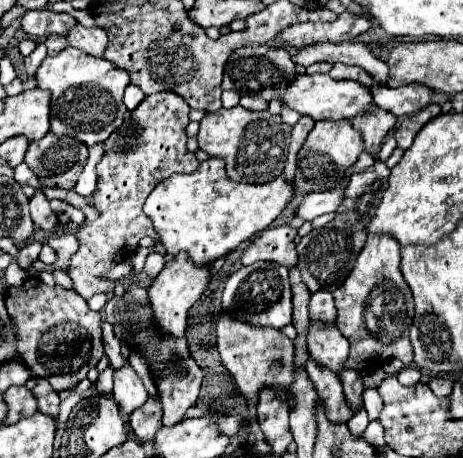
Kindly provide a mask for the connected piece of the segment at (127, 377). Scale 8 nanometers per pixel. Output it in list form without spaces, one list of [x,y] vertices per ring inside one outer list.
[[[130,366],[114,372],[112,396],[118,402],[124,416],[130,416],[134,410],[138,410],[148,400],[148,394],[146,394],[146,388],[142,386],[140,376],[134,374]]]

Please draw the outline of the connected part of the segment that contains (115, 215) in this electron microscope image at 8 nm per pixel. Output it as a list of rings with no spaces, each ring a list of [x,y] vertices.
[[[168,90],[150,94],[104,142],[104,156],[96,164],[98,182],[92,194],[92,206],[100,212],[100,216],[94,222],[84,220],[78,226],[76,240],[80,242],[80,248],[72,254],[68,266],[74,290],[84,300],[98,292],[112,294],[114,282],[106,278],[106,272],[124,258],[130,258],[140,238],[156,238],[150,218],[142,212],[144,200],[154,186],[172,174],[192,174],[200,166],[198,158],[186,150],[188,114],[190,106],[182,96]]]

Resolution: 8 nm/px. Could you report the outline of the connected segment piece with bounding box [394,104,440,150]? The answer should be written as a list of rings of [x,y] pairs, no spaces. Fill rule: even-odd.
[[[430,104],[430,106],[426,106],[424,110],[420,110],[418,114],[408,116],[408,118],[400,124],[400,128],[396,130],[396,134],[394,134],[394,138],[396,138],[396,142],[398,142],[398,148],[402,148],[402,150],[410,148],[414,136],[420,132],[420,128],[422,128],[426,122],[430,122],[432,118],[436,118],[438,114],[440,114],[440,106],[438,106],[438,104]]]

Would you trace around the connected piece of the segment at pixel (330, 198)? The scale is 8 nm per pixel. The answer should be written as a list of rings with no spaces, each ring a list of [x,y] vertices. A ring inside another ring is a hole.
[[[346,176],[344,184],[342,184],[338,190],[306,194],[306,196],[302,198],[302,202],[298,204],[296,216],[300,216],[302,220],[314,220],[314,218],[320,216],[320,214],[334,212],[334,210],[338,208],[338,204],[342,202],[342,196],[344,196],[344,188],[346,188],[346,184],[348,184],[348,176]]]

